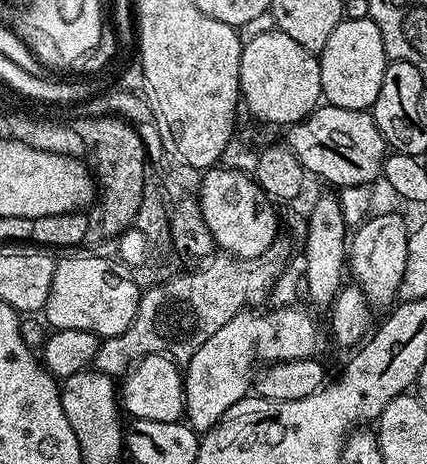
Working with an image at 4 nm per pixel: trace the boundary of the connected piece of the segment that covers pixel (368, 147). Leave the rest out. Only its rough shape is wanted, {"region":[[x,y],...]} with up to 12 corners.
{"region":[[321,104],[287,145],[335,188],[382,177],[372,113]]}

